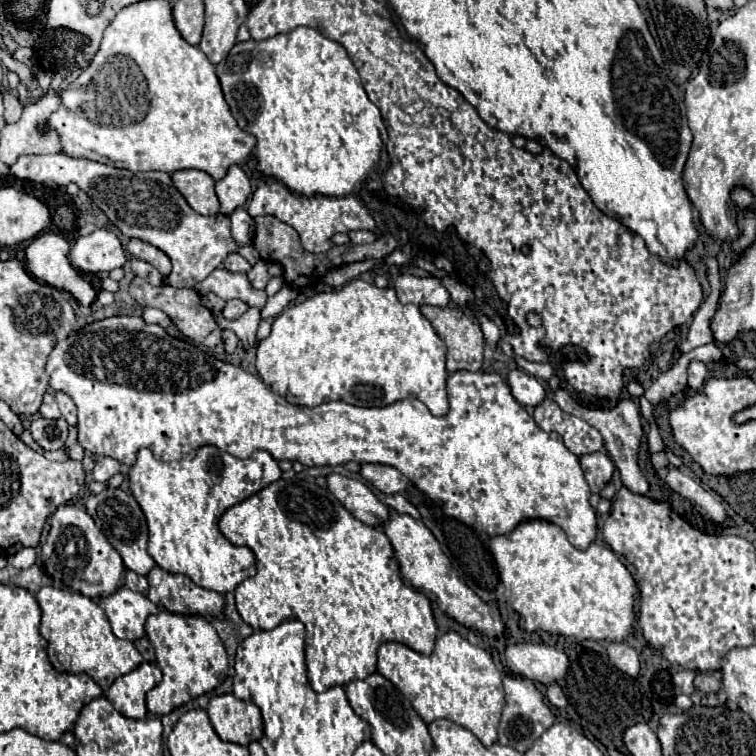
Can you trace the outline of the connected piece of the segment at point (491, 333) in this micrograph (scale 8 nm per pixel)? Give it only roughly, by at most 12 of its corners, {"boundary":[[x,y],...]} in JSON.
{"boundary":[[479,317],[485,341],[499,347],[499,327],[487,317]]}

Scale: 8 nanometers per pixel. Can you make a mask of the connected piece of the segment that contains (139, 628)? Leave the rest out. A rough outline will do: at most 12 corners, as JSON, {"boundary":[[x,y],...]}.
{"boundary":[[117,589],[99,601],[115,637],[135,641],[159,607]]}

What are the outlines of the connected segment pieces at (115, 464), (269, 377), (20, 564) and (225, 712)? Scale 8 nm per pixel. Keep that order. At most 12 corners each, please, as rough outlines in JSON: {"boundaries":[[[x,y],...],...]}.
{"boundaries":[[[111,457],[95,461],[93,479],[109,481],[121,471],[121,463]],[[363,279],[259,341],[293,405],[449,411],[443,341]],[[27,547],[9,557],[13,567],[27,569],[37,559],[37,549]],[[235,695],[209,701],[223,741],[249,745],[263,737],[255,703]]]}

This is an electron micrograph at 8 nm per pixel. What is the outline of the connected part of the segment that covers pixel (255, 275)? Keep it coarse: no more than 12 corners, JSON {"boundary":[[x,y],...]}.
{"boundary":[[255,263],[247,273],[255,289],[269,281],[267,263]]}

